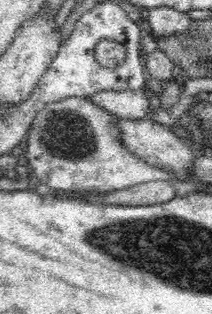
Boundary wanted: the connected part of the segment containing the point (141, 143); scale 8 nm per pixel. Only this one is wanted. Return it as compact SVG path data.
M119 118L115 125L119 129L119 136L123 146L132 154L136 155L146 163L157 167L160 170L174 172L174 174L184 176L185 181L195 181L189 177L189 167L194 161L194 155L190 150L188 142L181 140L170 128L150 120L148 118L140 119L122 119Z

